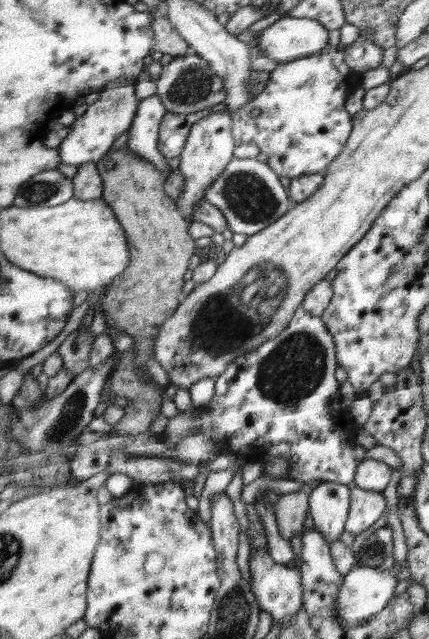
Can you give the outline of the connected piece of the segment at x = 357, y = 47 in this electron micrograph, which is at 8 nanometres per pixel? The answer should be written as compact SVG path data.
M358 38L357 41L347 45L344 59L346 59L348 66L363 73L380 67L382 59L384 59L384 50L380 48L378 41L370 42Z

